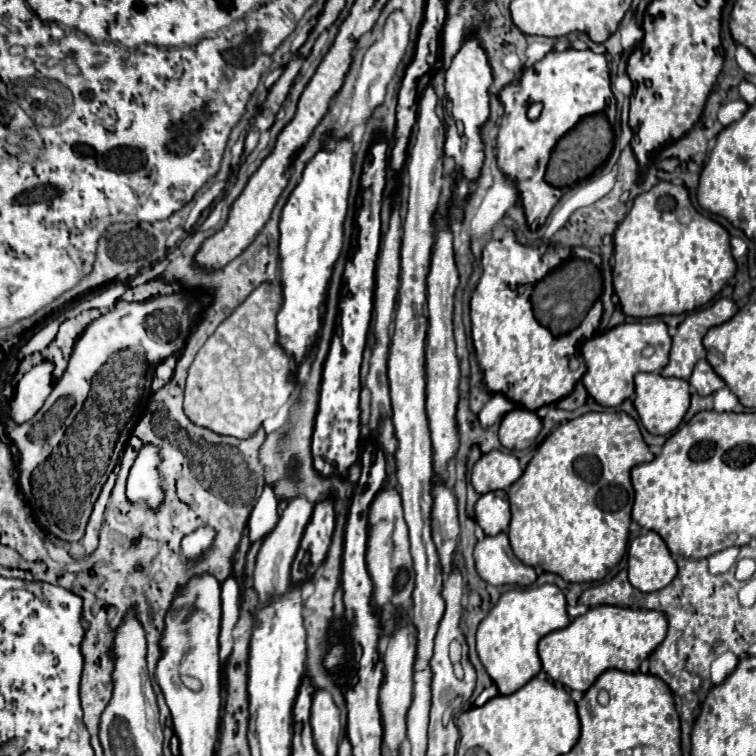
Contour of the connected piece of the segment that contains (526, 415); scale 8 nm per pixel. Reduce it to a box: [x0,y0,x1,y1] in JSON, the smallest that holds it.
[498,408,542,450]

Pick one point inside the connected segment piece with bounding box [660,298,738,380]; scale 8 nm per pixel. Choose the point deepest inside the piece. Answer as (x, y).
(687, 349)

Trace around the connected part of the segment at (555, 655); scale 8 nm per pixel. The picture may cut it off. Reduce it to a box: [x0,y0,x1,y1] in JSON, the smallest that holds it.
[538,606,668,692]

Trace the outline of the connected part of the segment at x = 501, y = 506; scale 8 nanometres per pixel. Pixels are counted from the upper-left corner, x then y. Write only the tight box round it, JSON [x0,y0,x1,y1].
[474,490,510,536]

